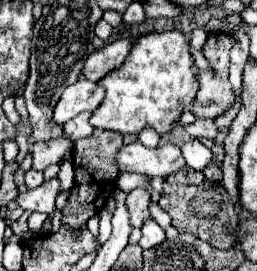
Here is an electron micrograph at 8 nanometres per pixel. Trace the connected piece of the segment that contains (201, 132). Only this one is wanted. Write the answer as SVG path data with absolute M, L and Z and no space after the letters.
M196 119L196 123L186 125L184 129L186 129L192 137L208 137L208 139L214 139L214 137L218 135L212 119Z

